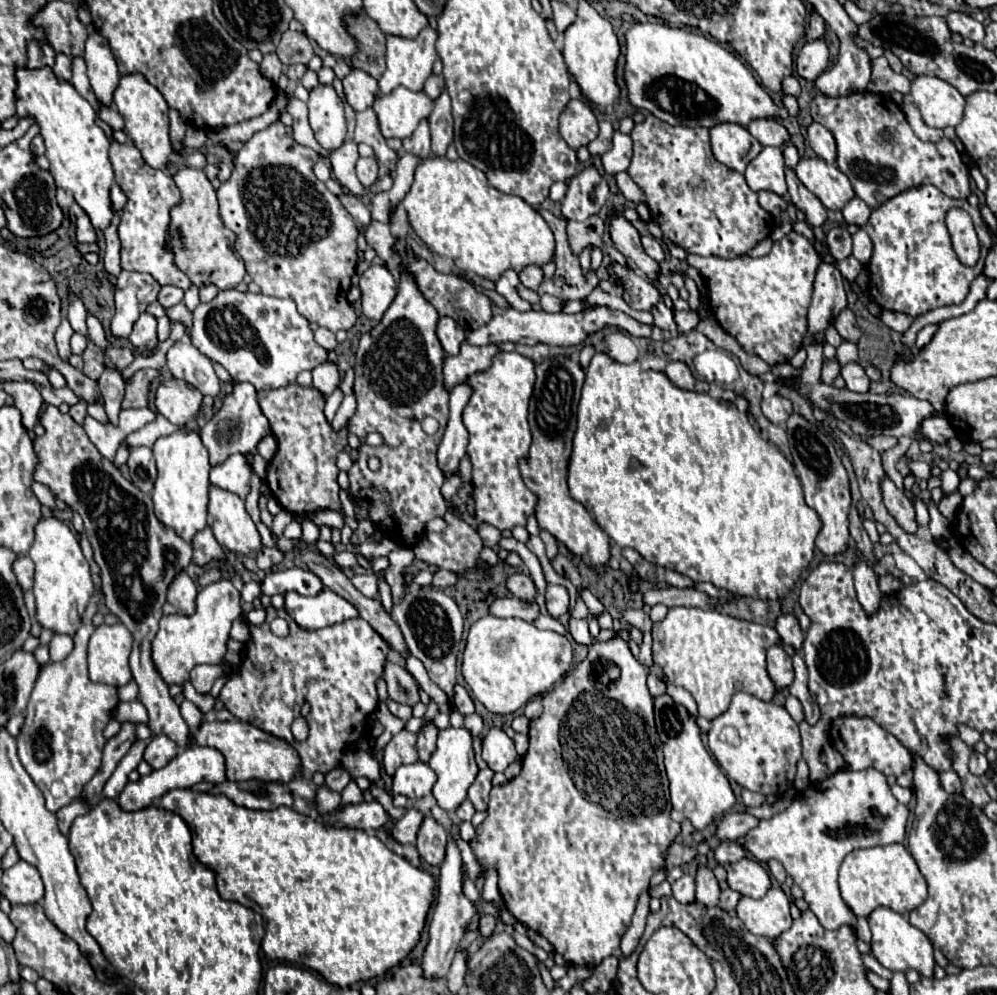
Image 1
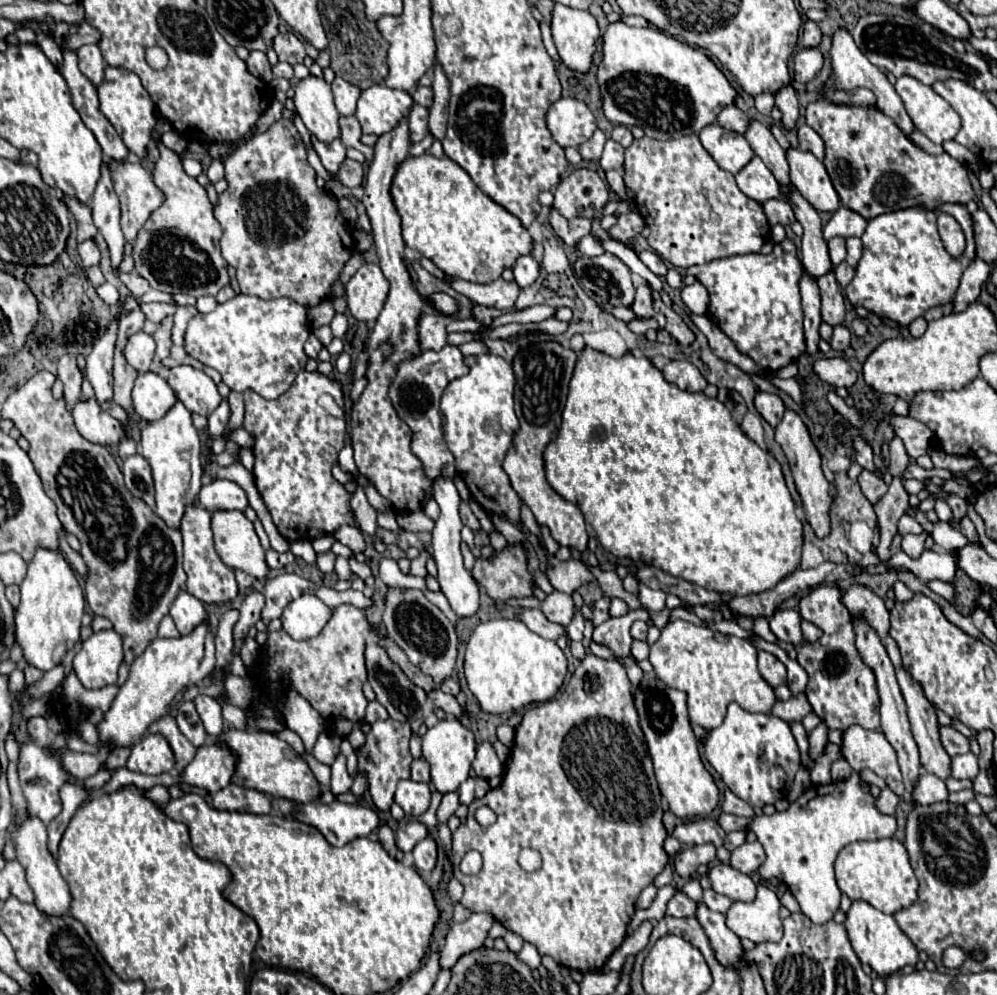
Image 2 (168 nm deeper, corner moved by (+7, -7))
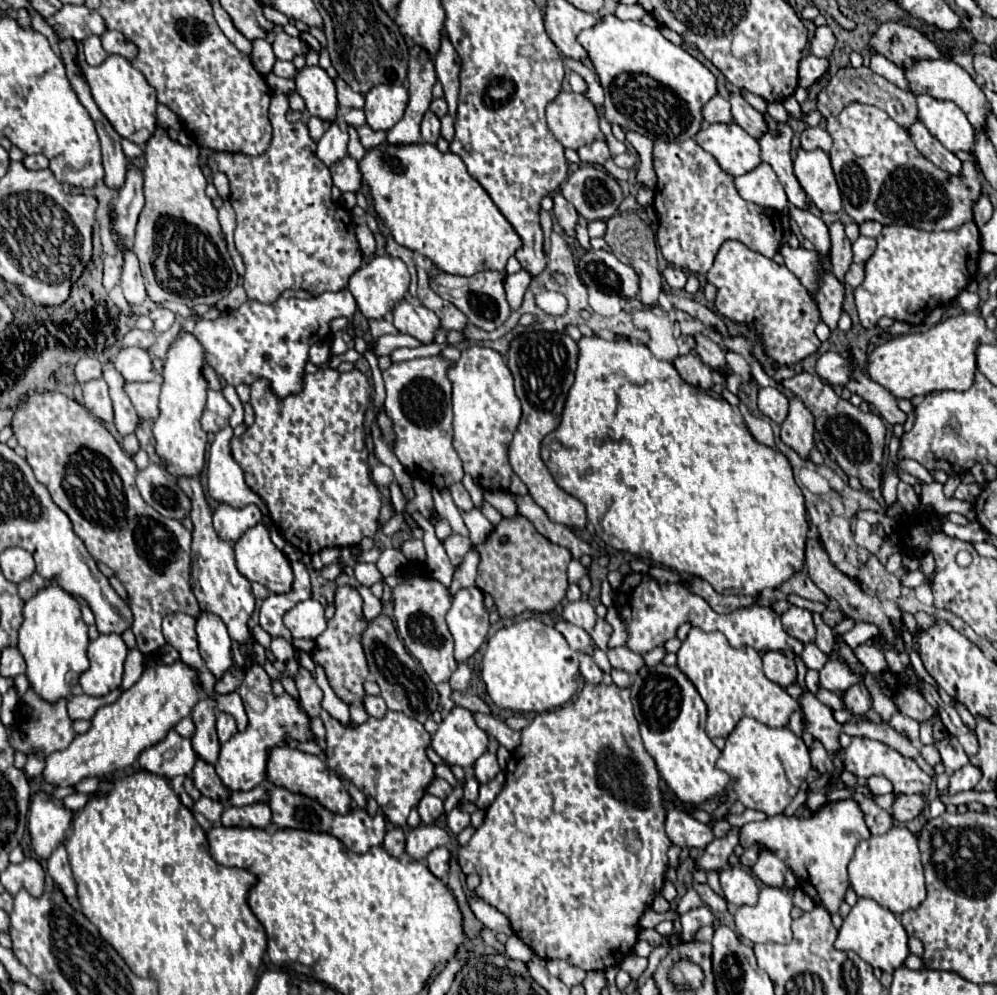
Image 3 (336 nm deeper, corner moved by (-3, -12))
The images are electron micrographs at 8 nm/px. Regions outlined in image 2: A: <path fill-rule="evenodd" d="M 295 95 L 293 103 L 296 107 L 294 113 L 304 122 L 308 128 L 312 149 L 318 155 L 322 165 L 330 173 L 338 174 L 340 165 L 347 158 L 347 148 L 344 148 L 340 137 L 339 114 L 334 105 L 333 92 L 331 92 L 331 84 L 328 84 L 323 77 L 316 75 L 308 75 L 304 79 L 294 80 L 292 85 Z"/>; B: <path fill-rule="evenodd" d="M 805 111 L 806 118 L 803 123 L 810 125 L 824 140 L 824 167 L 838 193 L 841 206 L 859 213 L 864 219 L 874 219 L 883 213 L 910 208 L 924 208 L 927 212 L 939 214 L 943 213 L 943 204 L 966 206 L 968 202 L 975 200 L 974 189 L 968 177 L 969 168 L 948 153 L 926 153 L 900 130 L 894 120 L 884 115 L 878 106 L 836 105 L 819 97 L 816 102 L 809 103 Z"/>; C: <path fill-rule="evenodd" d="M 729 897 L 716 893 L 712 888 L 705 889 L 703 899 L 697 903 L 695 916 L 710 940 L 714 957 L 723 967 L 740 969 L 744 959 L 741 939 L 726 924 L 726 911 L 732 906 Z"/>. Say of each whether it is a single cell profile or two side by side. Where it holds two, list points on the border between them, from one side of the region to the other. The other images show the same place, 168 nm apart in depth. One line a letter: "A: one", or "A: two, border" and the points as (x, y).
A: two, border (311, 134), (313, 133), (325, 142), (329, 142), (336, 137), (338, 138)
B: one
C: two, border (701, 902), (712, 911), (724, 914)

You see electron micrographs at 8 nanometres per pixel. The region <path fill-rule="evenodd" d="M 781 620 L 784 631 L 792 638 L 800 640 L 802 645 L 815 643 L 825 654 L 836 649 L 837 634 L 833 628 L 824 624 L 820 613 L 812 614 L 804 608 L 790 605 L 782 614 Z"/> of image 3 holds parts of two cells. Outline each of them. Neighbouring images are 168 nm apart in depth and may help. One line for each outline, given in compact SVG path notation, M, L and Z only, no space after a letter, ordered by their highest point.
M790 605L782 614L781 620L784 631L792 638L800 640L802 645L815 643L816 627L813 614L808 610Z
M813 614L813 621L816 627L816 635L815 635L815 644L825 652L825 654L830 654L832 650L836 649L835 638L837 638L837 634L835 633L833 628L829 628L827 624L824 624L821 614Z

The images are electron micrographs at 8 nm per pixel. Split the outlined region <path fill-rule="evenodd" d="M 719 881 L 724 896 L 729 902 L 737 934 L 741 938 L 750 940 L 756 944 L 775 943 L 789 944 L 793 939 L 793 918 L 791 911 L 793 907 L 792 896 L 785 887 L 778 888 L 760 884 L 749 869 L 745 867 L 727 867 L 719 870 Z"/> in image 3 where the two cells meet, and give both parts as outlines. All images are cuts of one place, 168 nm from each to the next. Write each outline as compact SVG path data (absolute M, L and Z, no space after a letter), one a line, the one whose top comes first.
M727 867L719 870L719 881L732 910L740 906L755 906L762 884L745 867Z
M762 885L755 906L740 906L732 912L737 934L741 938L750 940L756 944L775 943L789 944L793 939L793 918L791 911L793 907L792 896L785 887L778 888Z

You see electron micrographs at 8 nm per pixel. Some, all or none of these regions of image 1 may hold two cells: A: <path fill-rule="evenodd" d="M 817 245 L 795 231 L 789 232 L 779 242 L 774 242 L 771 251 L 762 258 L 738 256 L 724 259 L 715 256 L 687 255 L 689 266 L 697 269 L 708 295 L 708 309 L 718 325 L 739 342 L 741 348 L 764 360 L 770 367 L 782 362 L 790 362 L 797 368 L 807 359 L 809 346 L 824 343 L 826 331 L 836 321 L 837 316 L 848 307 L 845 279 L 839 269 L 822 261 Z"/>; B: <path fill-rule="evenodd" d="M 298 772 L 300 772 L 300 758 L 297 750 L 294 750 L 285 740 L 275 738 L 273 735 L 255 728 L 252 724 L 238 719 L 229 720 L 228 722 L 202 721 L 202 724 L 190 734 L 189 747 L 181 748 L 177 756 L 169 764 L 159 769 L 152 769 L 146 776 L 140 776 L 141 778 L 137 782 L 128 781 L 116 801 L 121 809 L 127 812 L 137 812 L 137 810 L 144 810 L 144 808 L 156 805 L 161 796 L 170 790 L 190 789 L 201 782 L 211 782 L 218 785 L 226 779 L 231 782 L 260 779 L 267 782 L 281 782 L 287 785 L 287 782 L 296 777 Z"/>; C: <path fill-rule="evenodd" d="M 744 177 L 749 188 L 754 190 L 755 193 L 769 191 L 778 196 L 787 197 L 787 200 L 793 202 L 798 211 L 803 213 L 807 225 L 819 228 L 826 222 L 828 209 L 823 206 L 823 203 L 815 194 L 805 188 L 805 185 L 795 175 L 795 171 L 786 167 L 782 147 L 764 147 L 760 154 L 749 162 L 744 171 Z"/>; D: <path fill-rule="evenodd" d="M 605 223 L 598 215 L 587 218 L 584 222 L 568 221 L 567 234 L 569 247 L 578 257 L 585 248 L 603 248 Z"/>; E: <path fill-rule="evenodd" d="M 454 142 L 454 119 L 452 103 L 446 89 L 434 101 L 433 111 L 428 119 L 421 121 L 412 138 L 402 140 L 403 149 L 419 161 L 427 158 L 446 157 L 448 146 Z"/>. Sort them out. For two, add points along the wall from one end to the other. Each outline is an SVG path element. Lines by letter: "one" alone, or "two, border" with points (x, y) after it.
A: two, border (823, 262), (814, 277), (805, 315), (805, 332), (790, 361)
B: two, border (190, 743), (214, 747), (223, 757), (226, 778)
C: two, border (786, 167), (784, 174), (787, 196)
D: one
E: two, border (428, 119), (430, 149), (433, 155)

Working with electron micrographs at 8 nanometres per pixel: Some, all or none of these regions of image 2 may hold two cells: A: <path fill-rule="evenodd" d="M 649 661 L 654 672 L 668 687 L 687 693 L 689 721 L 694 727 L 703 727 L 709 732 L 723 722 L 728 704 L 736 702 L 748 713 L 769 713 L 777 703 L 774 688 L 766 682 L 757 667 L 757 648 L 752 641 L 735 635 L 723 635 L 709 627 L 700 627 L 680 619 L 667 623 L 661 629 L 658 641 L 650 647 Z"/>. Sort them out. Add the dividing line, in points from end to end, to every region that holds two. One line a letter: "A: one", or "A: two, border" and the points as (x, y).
A: one

